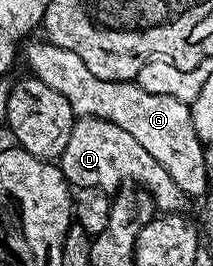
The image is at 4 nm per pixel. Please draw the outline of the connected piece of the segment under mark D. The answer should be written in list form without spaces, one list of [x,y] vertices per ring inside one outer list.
[[[80,116],[76,119],[73,130],[69,134],[69,142],[65,142],[65,150],[57,161],[59,169],[72,189],[96,188],[108,194],[114,194],[124,184],[138,184],[153,198],[156,209],[160,213],[182,213],[189,197],[169,178],[169,172],[133,134],[121,130],[121,126],[113,126],[113,122],[102,120],[96,116]]]

